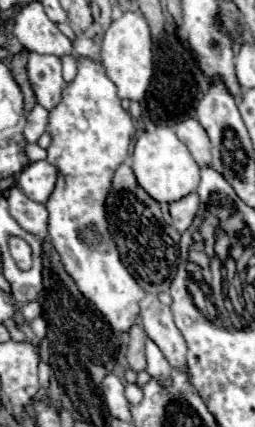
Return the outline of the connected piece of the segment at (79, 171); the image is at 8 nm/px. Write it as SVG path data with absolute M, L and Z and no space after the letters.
M78 58L78 76L70 82L62 94L62 102L50 110L48 132L52 134L52 144L48 146L48 162L58 168L58 186L48 198L48 234L54 248L60 254L60 260L66 272L74 278L78 290L84 298L110 322L110 326L118 332L128 332L136 322L138 304L144 298L144 290L138 286L134 276L120 262L120 254L112 236L108 232L106 220L106 196L112 186L114 170L128 158L130 138L134 134L134 124L130 114L120 106L120 98L116 96L116 86L110 78L106 78L106 70L102 64L96 64L88 58Z

